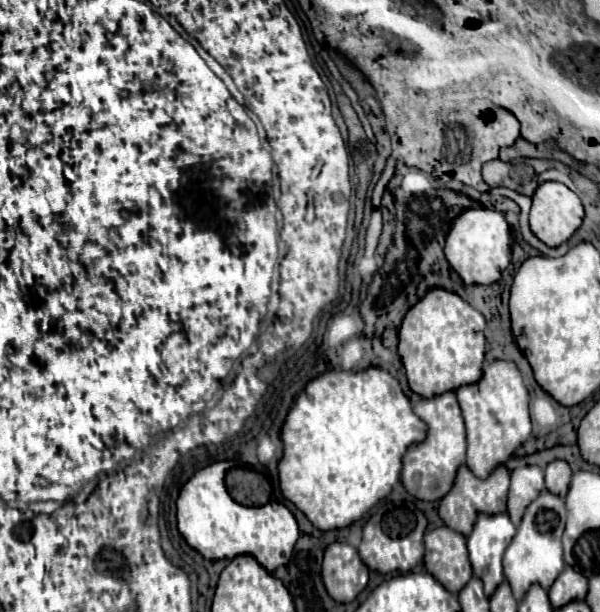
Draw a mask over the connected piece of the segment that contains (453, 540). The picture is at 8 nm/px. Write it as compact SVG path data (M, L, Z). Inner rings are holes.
M439 527L427 531L423 543L425 543L425 569L433 577L437 577L437 581L441 581L445 589L457 595L473 577L467 539L449 527Z

